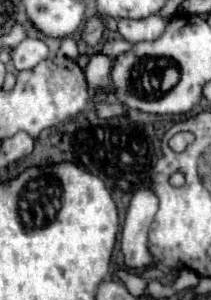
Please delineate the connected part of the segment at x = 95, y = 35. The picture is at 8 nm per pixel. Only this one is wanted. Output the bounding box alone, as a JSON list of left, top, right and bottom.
[82,18,104,46]

